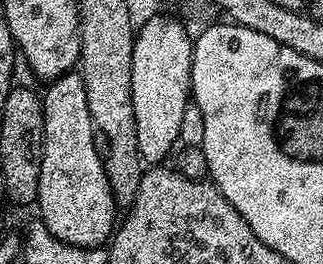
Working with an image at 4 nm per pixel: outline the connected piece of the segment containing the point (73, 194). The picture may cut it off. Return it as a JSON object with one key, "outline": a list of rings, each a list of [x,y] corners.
{"outline":[[[71,70],[62,76],[58,76],[55,80],[49,81],[47,92],[42,96],[42,105],[44,106],[44,154],[40,162],[40,186],[38,187],[38,199],[36,201],[36,208],[39,208],[40,219],[42,225],[48,229],[49,232],[56,238],[60,238],[64,242],[68,242],[72,246],[80,246],[81,248],[101,248],[113,237],[116,231],[116,219],[114,220],[114,212],[116,213],[116,205],[114,203],[114,195],[108,186],[108,178],[106,177],[106,165],[104,163],[103,153],[98,152],[98,148],[94,145],[96,141],[96,129],[92,122],[92,114],[88,114],[88,94],[84,86],[84,78],[81,71]]]}

